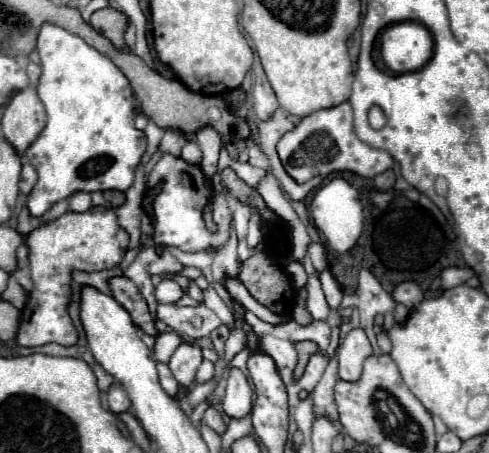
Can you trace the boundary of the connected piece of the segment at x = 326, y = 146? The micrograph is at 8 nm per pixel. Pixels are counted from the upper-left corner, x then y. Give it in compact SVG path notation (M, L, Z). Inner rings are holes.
M348 101L334 105L330 109L320 109L312 115L304 117L292 131L280 139L278 155L284 163L284 169L298 183L304 183L316 175L326 177L336 171L350 171L360 177L376 177L376 175L384 173L386 169L390 169L394 163L394 159L386 151L372 149L356 137L354 127L352 127L352 107Z

